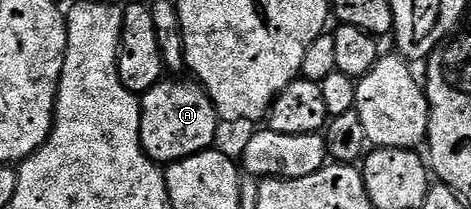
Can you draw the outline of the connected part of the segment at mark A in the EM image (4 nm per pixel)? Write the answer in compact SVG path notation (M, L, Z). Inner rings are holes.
M196 81L168 82L152 86L141 99L141 147L158 164L178 162L210 149L217 138L219 119L209 94Z

